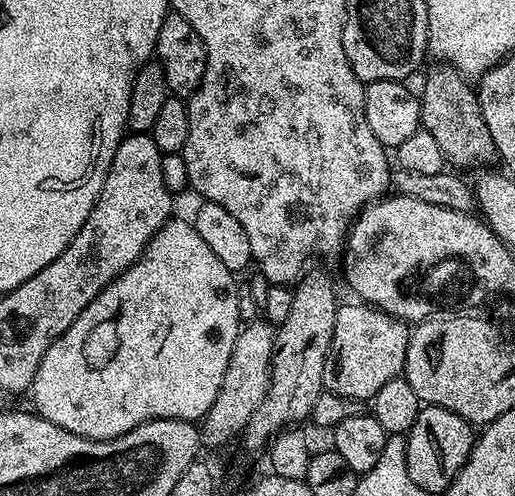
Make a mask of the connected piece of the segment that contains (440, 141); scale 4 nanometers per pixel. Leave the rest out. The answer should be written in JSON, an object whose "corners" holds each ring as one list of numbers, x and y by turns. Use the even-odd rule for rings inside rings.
{"corners":[[447,64,437,65,437,70,428,74,424,82,424,91,419,91,420,124,423,129,434,136,434,141,442,148,445,159,452,162,461,171,471,166,484,168,497,161,498,155,494,136,490,136,490,128,486,128,486,120,482,120,479,93,474,89,465,75,460,74],[487,162,492,162,488,163],[464,169,464,170,463,170]]}

